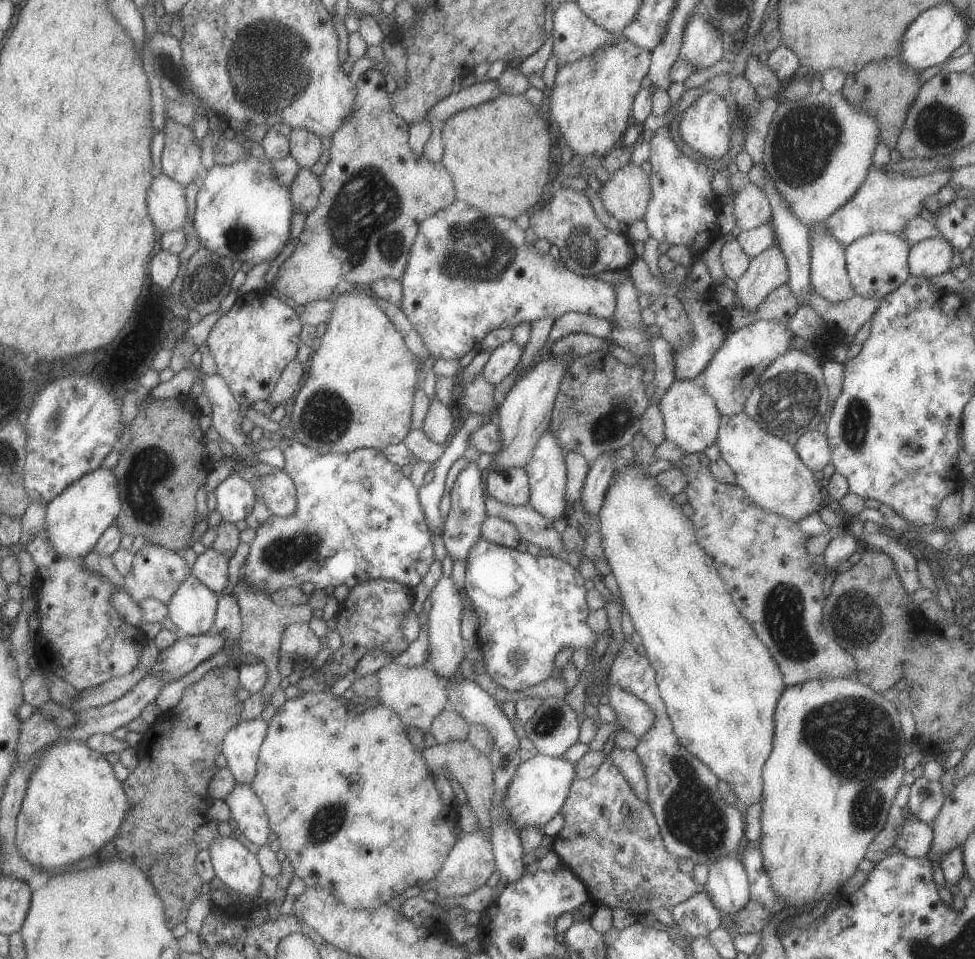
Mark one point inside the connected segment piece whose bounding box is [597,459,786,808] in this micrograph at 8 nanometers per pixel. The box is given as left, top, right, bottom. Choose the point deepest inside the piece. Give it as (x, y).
(719, 684)

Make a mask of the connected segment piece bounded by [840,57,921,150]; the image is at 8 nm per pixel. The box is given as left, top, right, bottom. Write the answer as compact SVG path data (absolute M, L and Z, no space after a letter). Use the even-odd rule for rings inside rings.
M893 57L871 61L857 72L846 73L840 92L852 107L862 109L874 118L878 130L878 142L883 142L890 150L896 148L896 140L908 114L908 108L918 88L921 87L917 79L919 72L921 71L914 71L902 65Z

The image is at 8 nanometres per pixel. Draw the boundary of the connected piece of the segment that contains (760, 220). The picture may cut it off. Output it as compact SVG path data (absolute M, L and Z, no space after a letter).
M749 182L734 193L732 203L735 226L741 231L769 224L772 216L768 198L755 184Z

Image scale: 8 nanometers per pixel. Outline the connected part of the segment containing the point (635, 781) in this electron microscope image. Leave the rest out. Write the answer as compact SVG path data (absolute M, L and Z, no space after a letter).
M607 746L606 753L611 757L613 764L620 770L625 777L627 784L635 793L635 796L646 804L648 790L643 765L634 750L617 750Z

